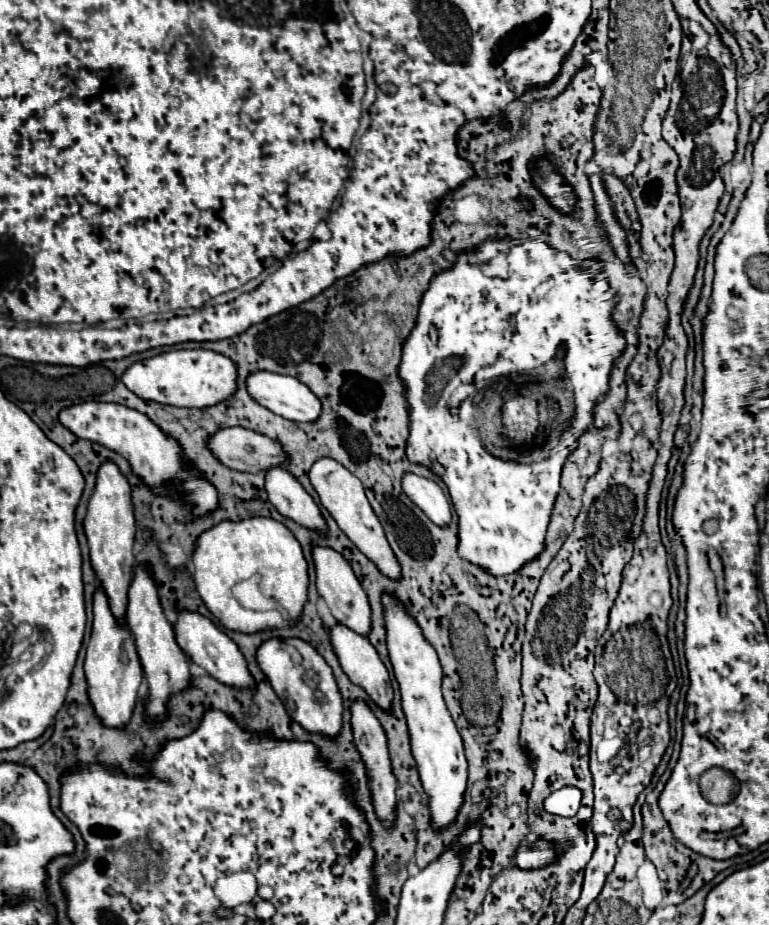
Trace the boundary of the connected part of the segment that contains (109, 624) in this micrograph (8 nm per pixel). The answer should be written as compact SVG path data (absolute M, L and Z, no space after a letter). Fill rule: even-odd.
M98 586L94 592L94 624L92 624L92 638L86 650L84 670L88 678L90 700L94 704L94 710L98 712L98 718L102 720L102 724L122 728L122 724L130 720L130 712L134 710L144 670L140 664L140 656L136 652L134 636L126 628L126 624L122 624L110 612L110 602L102 586Z

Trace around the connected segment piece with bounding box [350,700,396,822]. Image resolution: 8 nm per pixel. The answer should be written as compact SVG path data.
M354 700L350 706L352 712L352 730L354 730L354 744L358 748L358 752L362 754L362 760L370 772L370 790L372 790L372 800L374 800L374 808L380 820L394 820L394 808L396 808L396 780L390 772L390 760L388 760L388 746L386 746L386 734L382 724L378 722L378 718L374 716L374 712L370 710L370 706L364 700Z

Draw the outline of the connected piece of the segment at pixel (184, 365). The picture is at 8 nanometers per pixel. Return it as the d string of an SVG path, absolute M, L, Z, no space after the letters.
M172 350L142 362L134 362L122 374L122 382L130 392L144 400L184 408L206 408L218 404L218 400L226 400L226 396L234 392L236 368L232 360L210 350Z

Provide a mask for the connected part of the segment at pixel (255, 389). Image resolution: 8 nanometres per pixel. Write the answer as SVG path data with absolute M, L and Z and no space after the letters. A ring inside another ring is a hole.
M268 370L250 372L246 378L248 394L270 412L294 420L310 422L318 418L318 398L292 376L274 374Z

